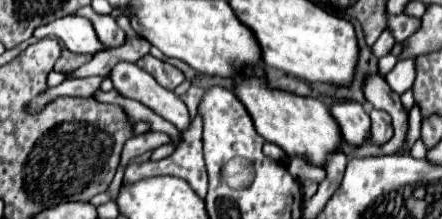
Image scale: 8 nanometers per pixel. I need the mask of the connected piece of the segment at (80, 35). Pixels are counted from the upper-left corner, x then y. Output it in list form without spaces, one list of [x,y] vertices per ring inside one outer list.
[[[65,16],[53,20],[51,24],[35,28],[33,36],[39,40],[45,36],[53,36],[61,40],[69,52],[75,54],[97,54],[101,50],[107,50],[107,46],[99,42],[91,22],[81,16]]]

